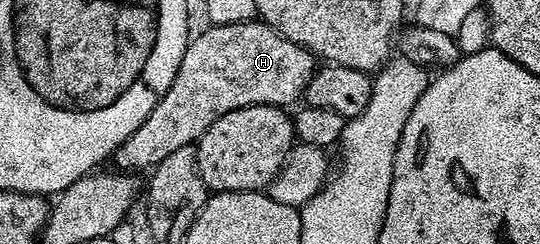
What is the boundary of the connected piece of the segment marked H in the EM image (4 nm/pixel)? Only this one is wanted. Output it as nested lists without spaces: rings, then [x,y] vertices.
[[[262,21],[206,29],[188,42],[177,77],[173,77],[173,85],[157,101],[153,113],[115,150],[113,163],[120,172],[154,169],[169,153],[192,146],[217,117],[225,117],[233,109],[253,105],[290,108],[290,103],[306,92],[317,70],[316,56]]]

